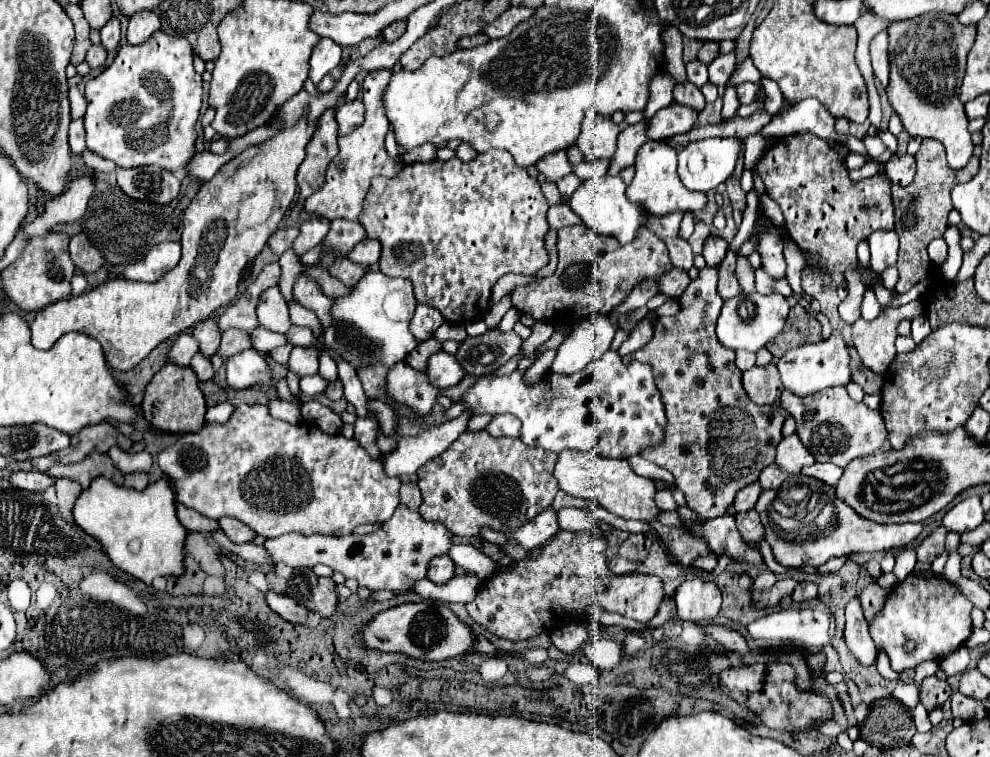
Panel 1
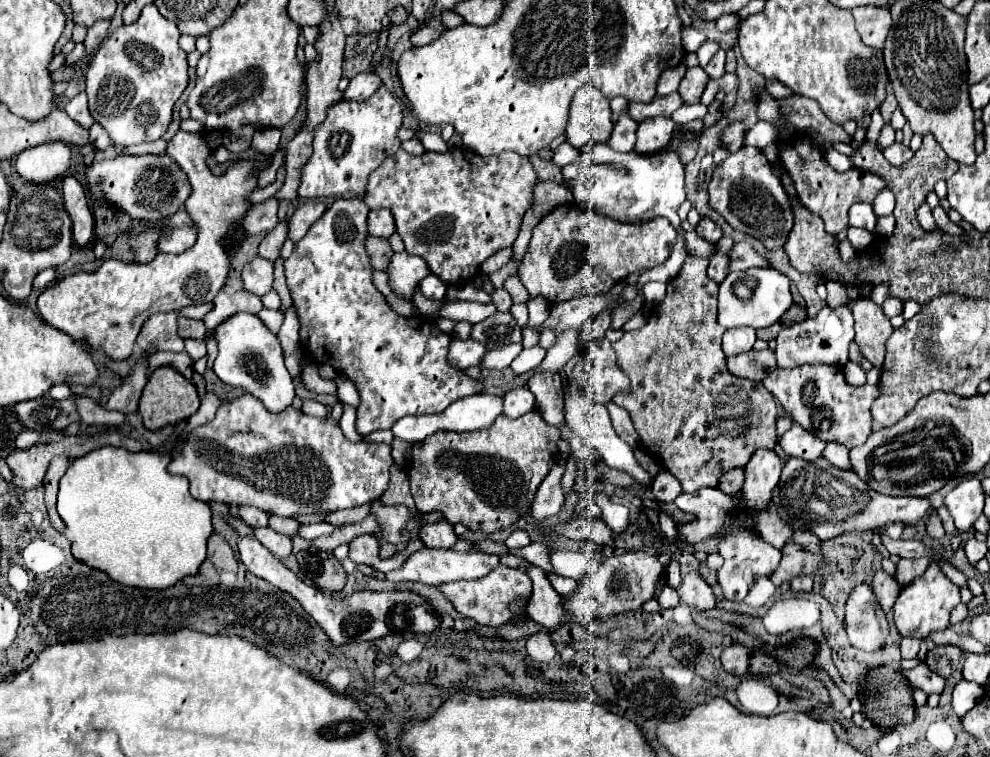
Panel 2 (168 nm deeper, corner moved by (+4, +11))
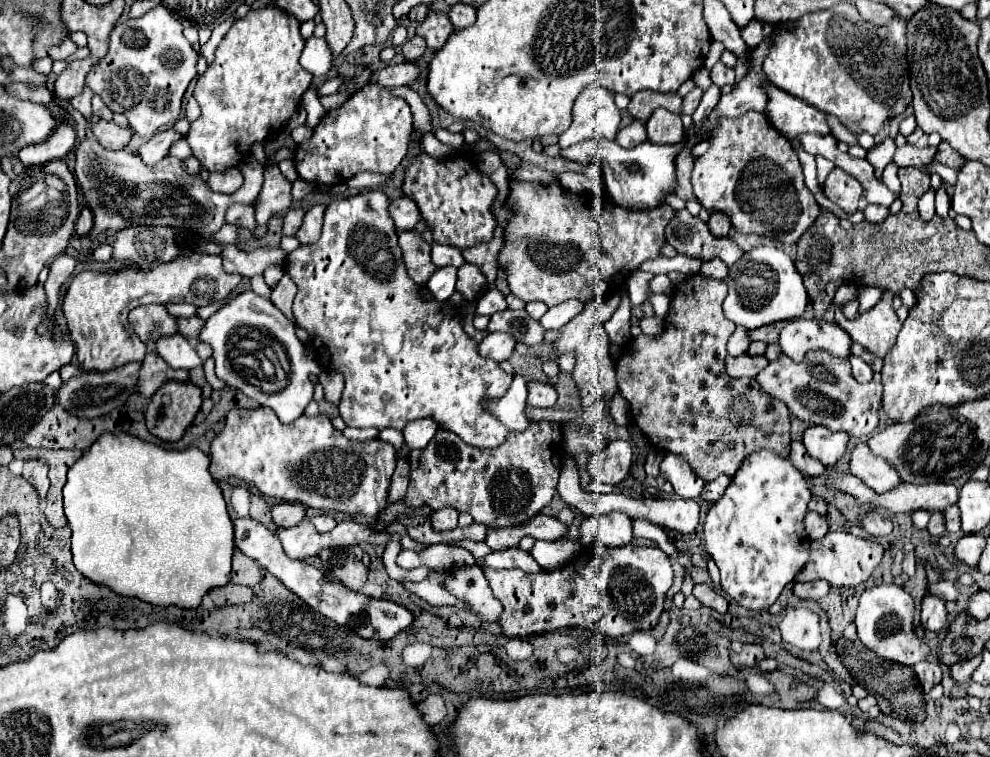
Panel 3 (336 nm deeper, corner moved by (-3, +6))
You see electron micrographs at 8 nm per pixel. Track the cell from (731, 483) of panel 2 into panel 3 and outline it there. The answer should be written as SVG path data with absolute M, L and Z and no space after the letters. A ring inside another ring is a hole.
M718 476L714 482L710 482L706 486L706 500L708 502L718 502L718 498L722 498L722 494L732 484L732 480L734 480L732 476Z

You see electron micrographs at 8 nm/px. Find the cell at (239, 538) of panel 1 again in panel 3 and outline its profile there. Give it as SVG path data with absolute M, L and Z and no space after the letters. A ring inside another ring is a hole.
M288 502L276 504L272 508L272 520L278 528L292 528L304 520L304 506L288 504Z

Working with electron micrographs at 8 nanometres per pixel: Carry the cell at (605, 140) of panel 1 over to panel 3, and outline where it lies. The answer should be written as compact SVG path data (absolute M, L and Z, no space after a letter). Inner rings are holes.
M598 82L586 86L576 98L572 108L572 124L560 136L560 148L570 148L590 138L614 140L620 126L620 110L614 104L614 96L598 86Z

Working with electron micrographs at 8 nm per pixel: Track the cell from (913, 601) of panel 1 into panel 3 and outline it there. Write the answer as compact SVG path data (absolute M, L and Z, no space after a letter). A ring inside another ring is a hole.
M926 592L922 598L922 612L920 612L922 628L930 632L940 632L946 626L946 622L948 622L946 598Z

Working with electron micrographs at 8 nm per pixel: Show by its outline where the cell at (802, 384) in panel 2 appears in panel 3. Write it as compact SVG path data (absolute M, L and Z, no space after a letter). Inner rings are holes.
M814 352L814 354L806 354L802 364L796 364L796 362L790 362L790 358L786 358L782 354L776 362L770 362L770 366L766 370L762 370L762 374L758 374L756 380L760 382L760 386L766 394L782 400L788 406L788 410L802 422L824 426L830 432L842 430L850 438L858 438L858 440L866 440L878 428L878 408L882 402L882 384L874 384L874 382L858 384L852 378L850 362L846 358L834 358L832 354L826 354L826 352Z

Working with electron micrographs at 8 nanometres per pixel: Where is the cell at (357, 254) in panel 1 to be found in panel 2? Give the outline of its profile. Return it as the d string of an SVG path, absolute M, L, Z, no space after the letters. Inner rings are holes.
M373 209L369 213L369 233L385 239L395 233L395 221L389 209Z

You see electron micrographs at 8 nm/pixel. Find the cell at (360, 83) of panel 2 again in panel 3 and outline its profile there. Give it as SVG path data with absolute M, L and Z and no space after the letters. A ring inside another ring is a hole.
M402 62L402 64L392 64L382 70L376 70L372 74L370 84L378 84L378 86L390 90L390 88L398 88L398 86L408 86L416 76L418 76L418 66L412 62Z

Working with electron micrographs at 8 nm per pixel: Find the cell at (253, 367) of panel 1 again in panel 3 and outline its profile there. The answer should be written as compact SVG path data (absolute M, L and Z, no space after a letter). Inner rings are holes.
M254 292L240 294L206 320L198 340L208 342L214 350L216 376L228 386L244 392L248 398L272 408L282 424L290 424L302 416L304 408L314 400L314 388L308 374L320 370L320 364L312 354L304 352L304 344L294 334L294 324L270 300L264 300ZM260 352L274 364L274 376L264 374L258 358Z

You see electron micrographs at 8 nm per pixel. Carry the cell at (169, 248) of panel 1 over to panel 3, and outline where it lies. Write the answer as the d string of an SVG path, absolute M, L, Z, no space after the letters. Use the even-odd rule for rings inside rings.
M224 224L222 228L220 228L220 232L218 234L214 234L214 238L212 238L212 242L214 244L218 244L218 242L222 242L222 244L232 244L234 240L236 240L236 232L238 232L238 228L236 226L230 226L230 224Z

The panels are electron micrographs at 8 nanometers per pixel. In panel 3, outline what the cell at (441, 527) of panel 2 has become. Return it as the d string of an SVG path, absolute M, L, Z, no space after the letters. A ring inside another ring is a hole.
M436 510L432 512L430 516L430 522L432 522L432 528L434 532L444 532L444 530L454 530L458 526L458 512L456 510Z

